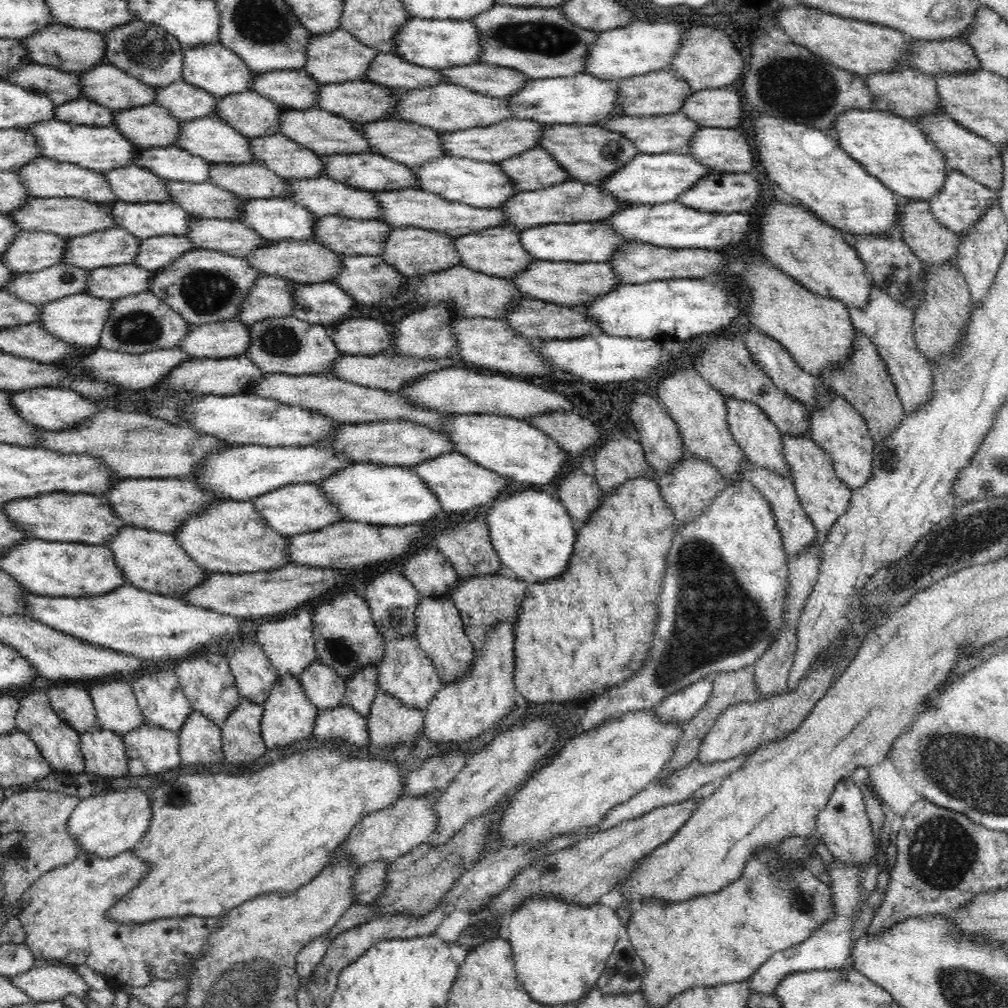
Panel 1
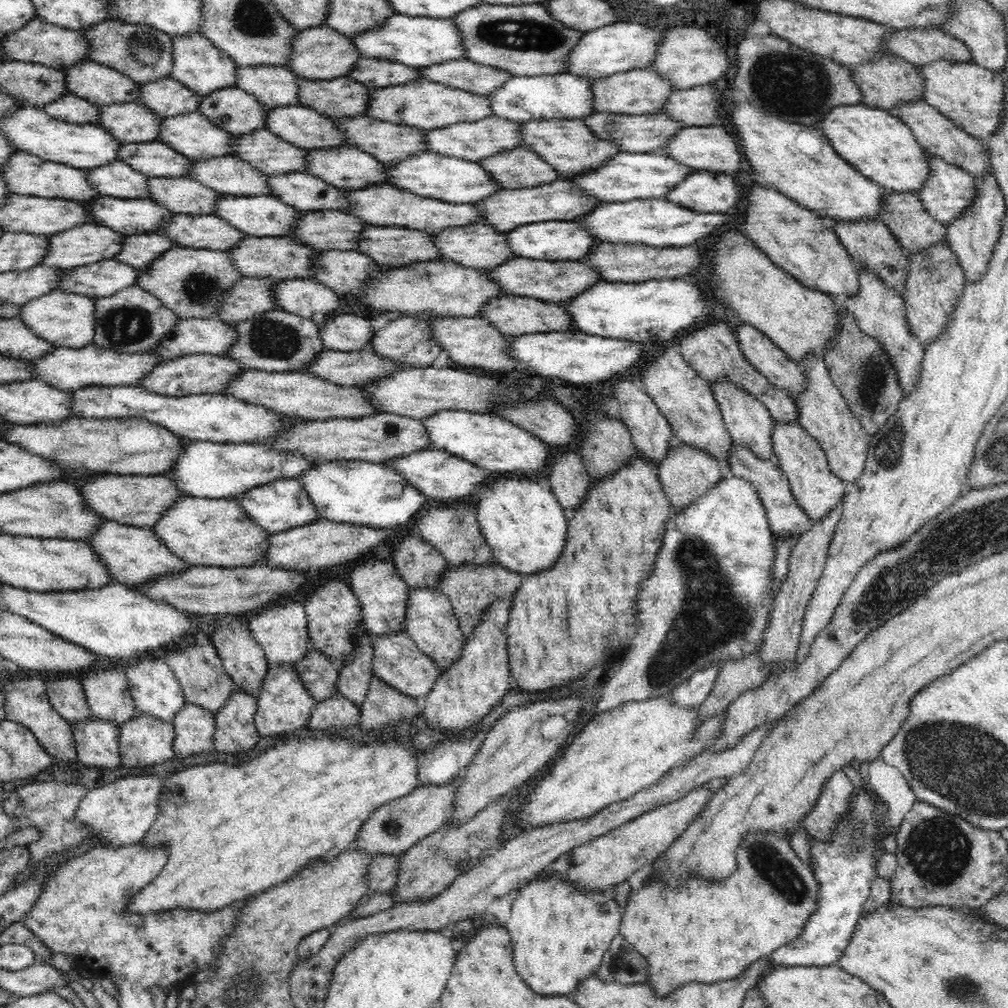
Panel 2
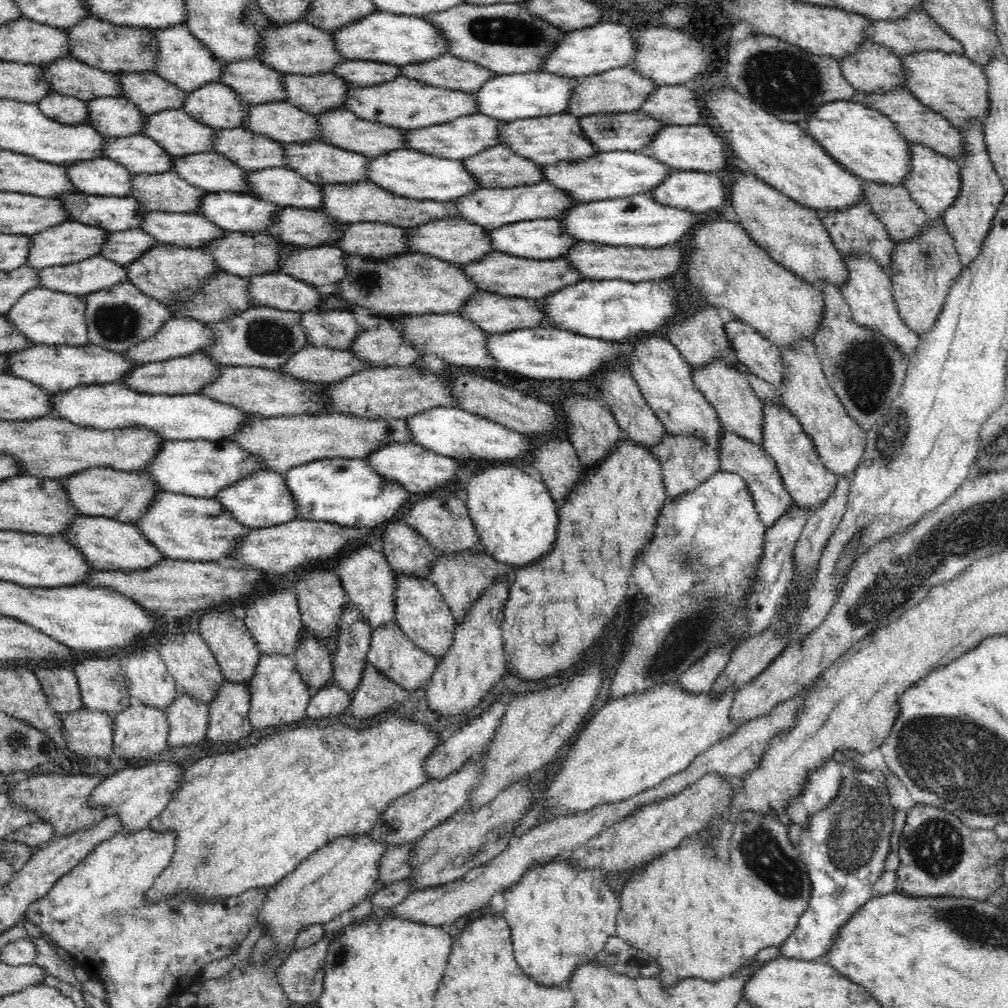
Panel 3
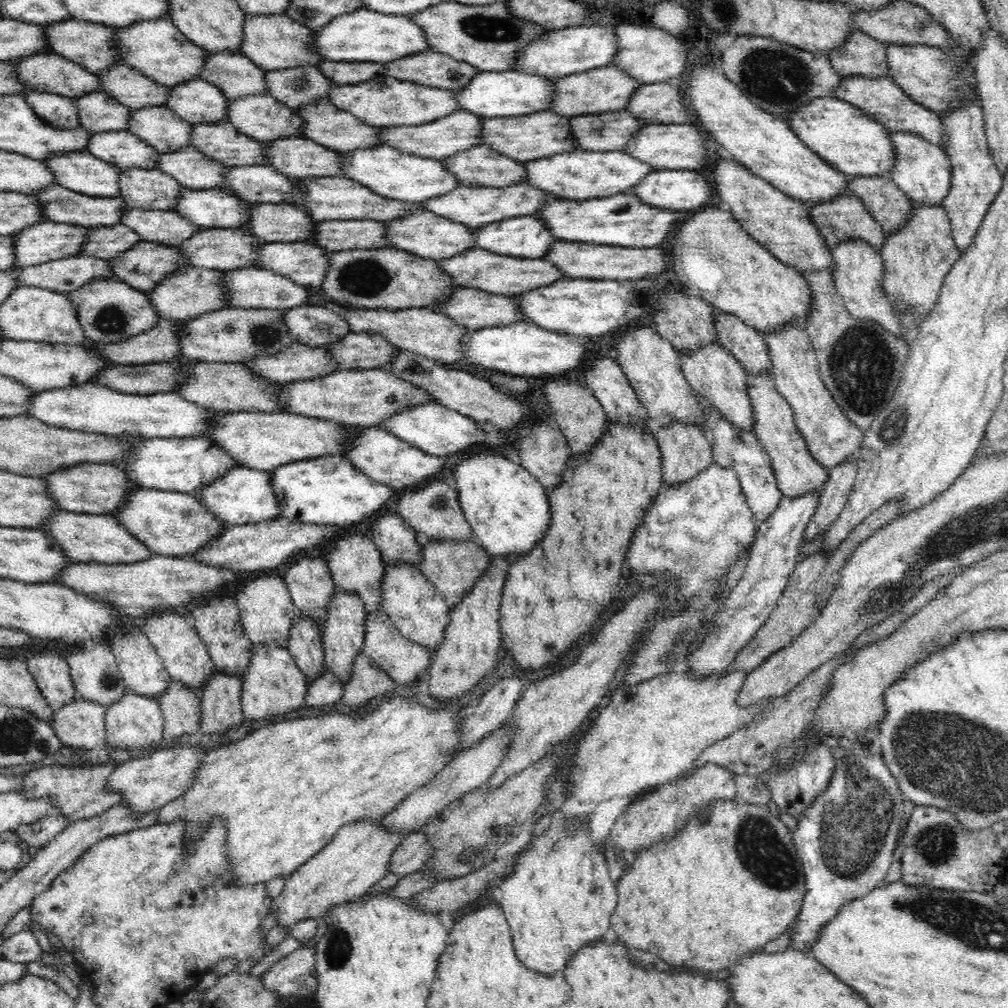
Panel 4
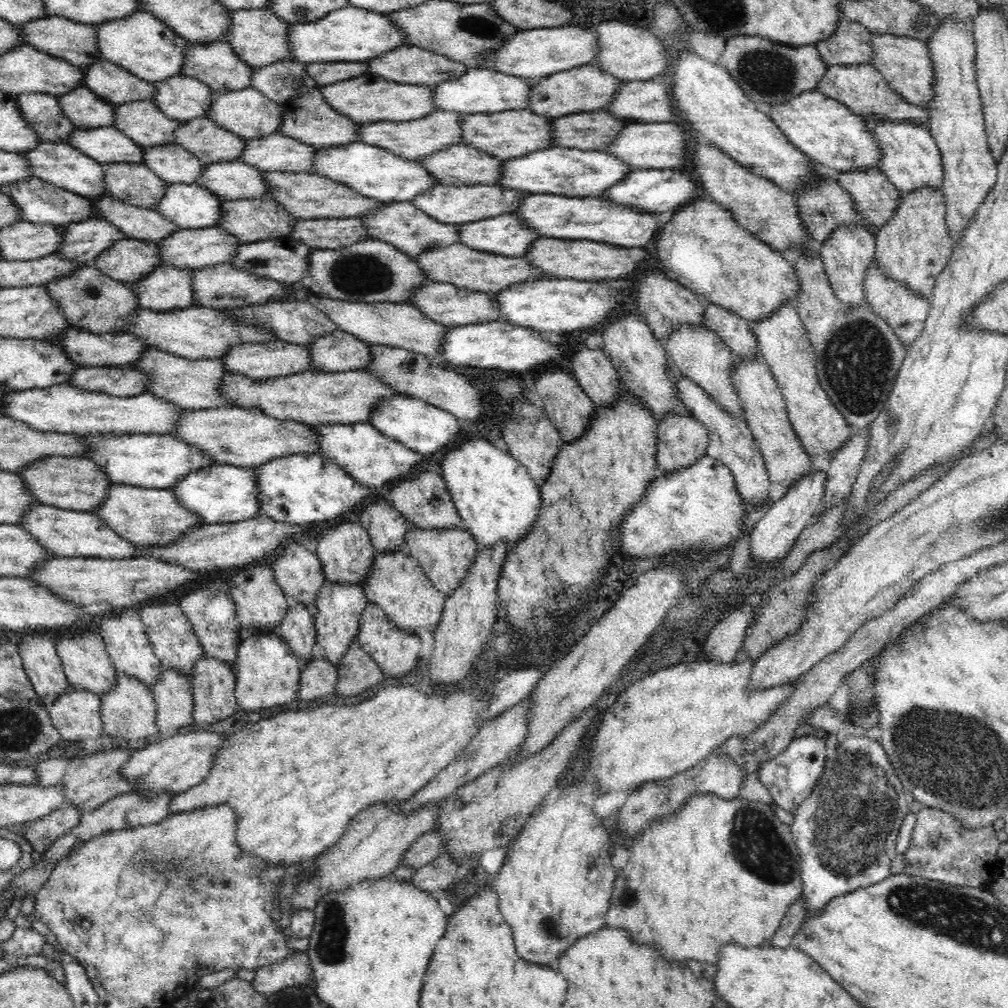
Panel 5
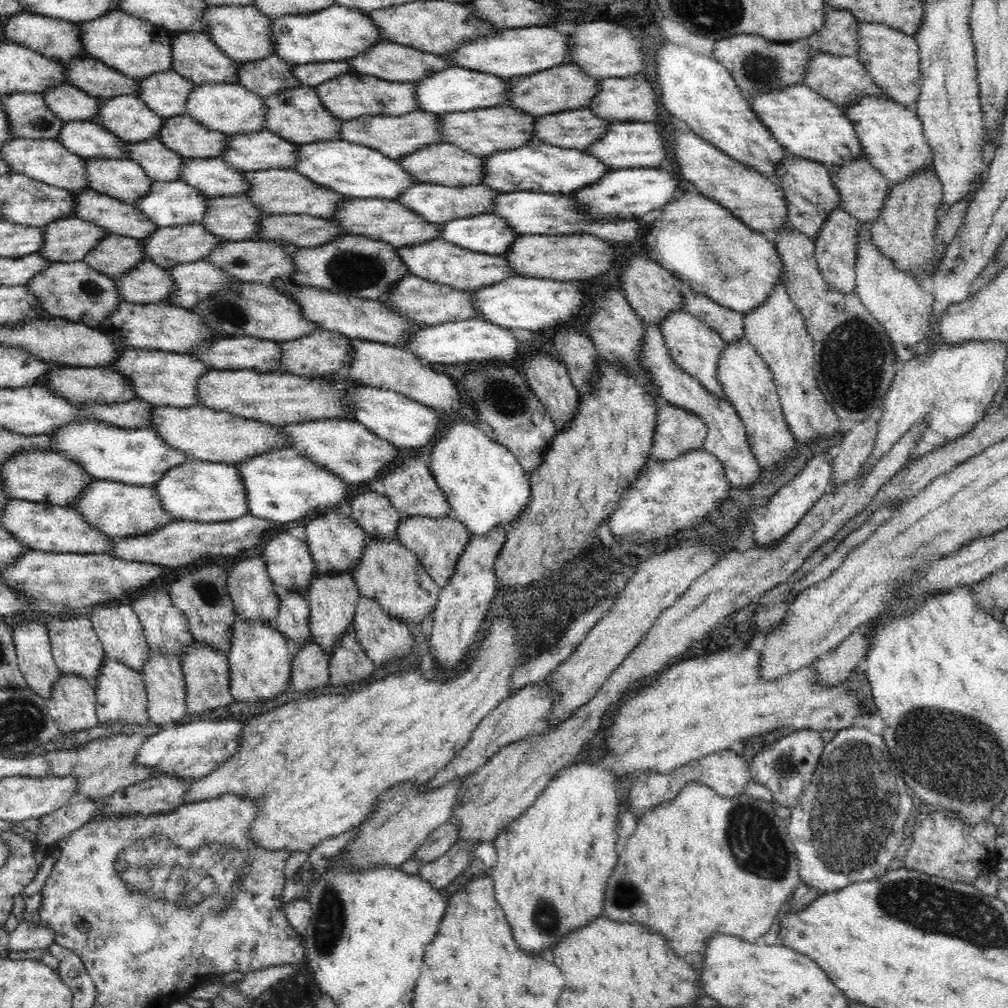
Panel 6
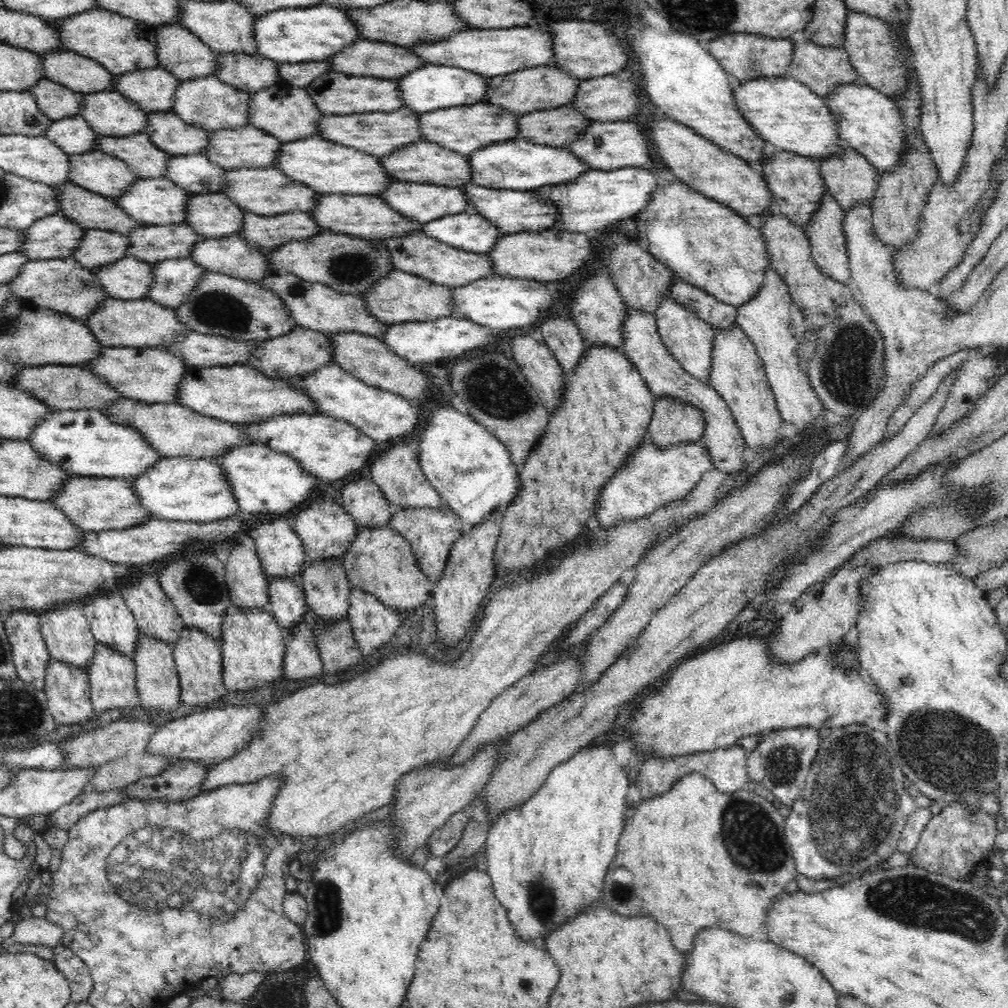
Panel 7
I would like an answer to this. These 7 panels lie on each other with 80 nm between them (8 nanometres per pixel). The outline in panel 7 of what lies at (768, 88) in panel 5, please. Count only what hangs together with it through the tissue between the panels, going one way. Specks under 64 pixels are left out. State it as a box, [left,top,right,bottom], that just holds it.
[705,32,795,83]

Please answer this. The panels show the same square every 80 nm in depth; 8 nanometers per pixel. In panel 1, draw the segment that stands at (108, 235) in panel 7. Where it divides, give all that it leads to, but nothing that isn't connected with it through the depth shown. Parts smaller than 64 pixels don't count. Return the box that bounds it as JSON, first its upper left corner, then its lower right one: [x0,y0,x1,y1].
[151,249,262,325]

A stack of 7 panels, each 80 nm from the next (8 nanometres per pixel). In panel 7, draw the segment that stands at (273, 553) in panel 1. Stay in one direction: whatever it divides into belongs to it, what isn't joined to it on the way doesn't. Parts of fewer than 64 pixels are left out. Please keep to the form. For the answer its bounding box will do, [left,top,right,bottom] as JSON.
[50,475,152,533]

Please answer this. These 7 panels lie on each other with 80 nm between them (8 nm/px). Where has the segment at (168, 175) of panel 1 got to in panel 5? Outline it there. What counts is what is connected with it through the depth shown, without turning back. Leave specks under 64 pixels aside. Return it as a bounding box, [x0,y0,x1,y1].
[63,126,144,164]

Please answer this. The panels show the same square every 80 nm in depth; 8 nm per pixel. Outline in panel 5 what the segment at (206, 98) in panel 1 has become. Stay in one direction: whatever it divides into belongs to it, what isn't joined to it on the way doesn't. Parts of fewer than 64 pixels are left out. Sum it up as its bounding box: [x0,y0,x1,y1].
[83,59,156,105]

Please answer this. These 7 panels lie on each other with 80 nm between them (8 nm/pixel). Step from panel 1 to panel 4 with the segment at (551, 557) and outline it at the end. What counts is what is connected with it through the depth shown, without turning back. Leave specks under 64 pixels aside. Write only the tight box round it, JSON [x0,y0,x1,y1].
[448,447,551,560]

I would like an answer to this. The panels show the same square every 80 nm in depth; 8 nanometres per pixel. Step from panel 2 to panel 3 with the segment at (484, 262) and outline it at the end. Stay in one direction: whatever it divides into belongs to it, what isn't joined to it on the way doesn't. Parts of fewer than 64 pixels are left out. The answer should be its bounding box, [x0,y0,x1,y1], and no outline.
[405,217,497,265]

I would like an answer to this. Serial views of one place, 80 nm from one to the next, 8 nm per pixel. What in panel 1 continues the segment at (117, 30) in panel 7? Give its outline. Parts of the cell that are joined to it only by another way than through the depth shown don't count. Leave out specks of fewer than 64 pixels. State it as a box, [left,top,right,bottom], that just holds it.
[181,43,254,99]

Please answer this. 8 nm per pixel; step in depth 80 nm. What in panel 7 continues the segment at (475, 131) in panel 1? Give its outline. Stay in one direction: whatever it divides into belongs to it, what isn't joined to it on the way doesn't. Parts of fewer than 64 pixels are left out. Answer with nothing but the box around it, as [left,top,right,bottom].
[315,107,421,157]

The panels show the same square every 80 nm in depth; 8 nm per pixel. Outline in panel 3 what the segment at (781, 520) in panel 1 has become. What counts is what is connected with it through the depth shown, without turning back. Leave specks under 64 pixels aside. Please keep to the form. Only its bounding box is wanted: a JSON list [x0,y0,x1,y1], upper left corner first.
[720,427,794,526]

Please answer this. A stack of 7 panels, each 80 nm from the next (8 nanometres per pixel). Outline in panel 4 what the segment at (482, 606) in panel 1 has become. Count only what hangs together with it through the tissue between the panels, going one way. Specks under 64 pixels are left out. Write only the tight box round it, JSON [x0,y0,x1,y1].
[419,539,490,608]

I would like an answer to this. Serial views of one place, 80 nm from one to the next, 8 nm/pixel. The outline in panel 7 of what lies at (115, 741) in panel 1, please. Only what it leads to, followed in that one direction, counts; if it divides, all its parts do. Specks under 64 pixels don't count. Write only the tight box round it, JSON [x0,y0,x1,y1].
[43,657,95,725]

